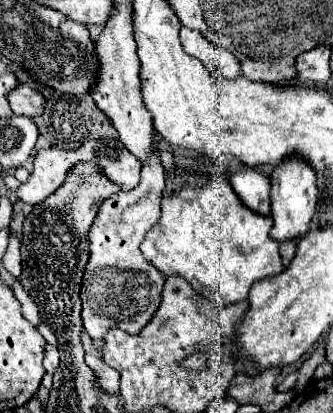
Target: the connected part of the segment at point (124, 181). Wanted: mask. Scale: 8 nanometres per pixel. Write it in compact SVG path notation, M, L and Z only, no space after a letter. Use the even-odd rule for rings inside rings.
M99 137L95 159L103 175L107 175L109 181L119 185L123 191L135 189L135 185L139 185L141 163L127 151L127 147L119 139Z

